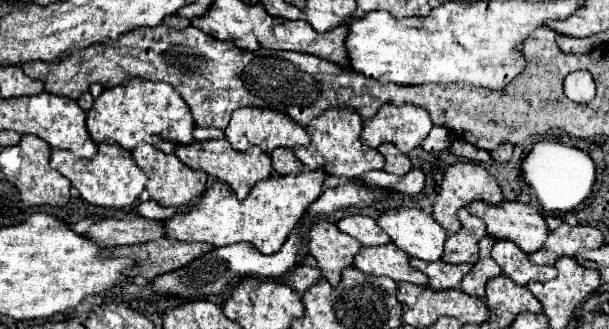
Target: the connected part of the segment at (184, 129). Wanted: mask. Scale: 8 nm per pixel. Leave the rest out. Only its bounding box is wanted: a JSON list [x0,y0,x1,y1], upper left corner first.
[87,78,195,154]

